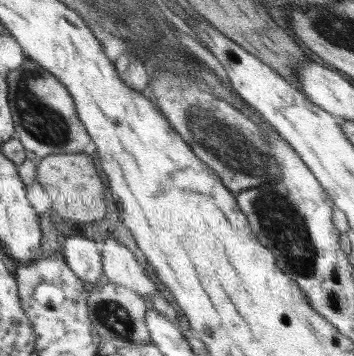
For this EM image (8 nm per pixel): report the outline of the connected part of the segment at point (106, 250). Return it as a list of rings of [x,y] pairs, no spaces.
[[[100,238],[100,251],[103,260],[104,281],[129,287],[139,295],[142,295],[146,300],[151,294],[158,293],[154,282],[144,274],[142,266],[126,246],[120,244],[120,242],[116,242],[116,240],[102,240]]]

